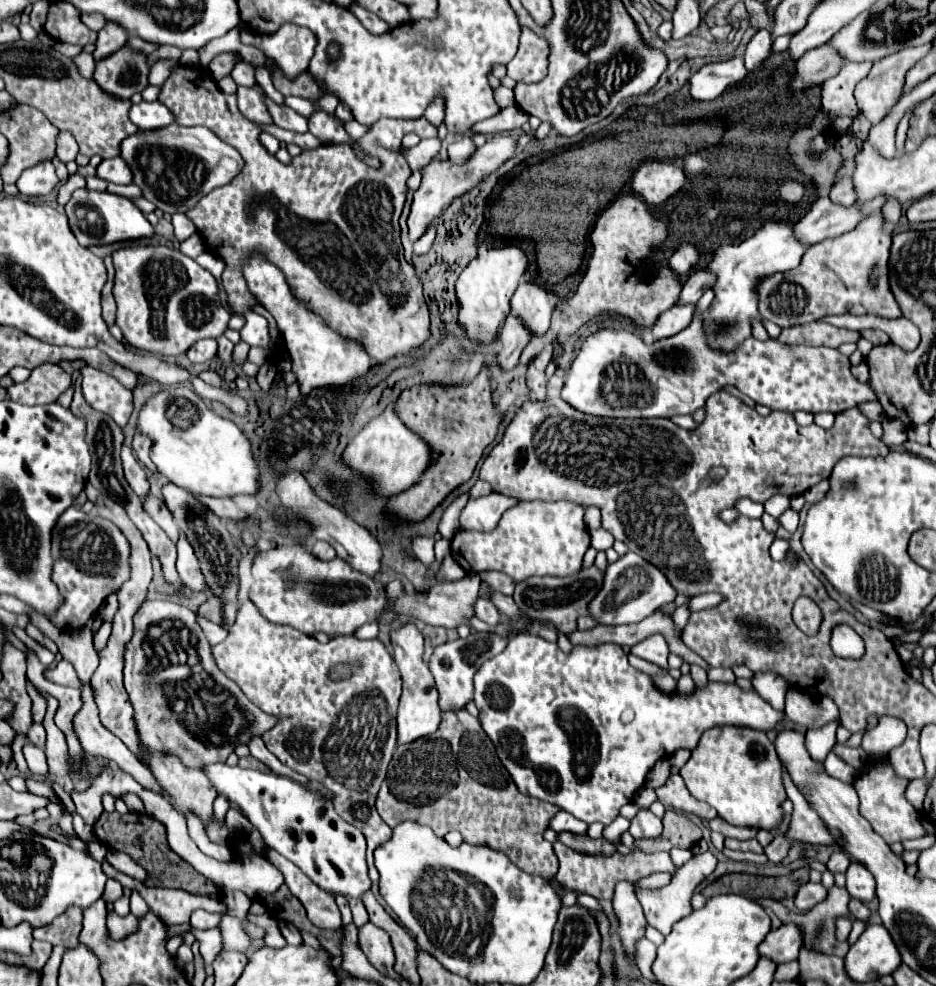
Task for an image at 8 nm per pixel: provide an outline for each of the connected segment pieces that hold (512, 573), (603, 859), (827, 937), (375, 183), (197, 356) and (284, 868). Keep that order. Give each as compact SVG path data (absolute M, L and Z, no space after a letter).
M520 501L518 505L510 507L498 527L490 533L478 531L458 531L450 543L452 557L466 573L482 573L482 571L500 571L514 579L514 583L524 581L528 577L542 577L542 575L556 575L566 577L580 571L582 557L590 547L590 533L584 523L584 507L572 501Z
M556 841L554 843L558 861L560 861L560 869L556 873L556 881L566 889L566 891L580 891L580 893L588 893L596 899L610 899L614 893L616 883L620 881L638 881L642 877L648 877L656 871L668 871L670 875L676 873L676 865L673 863L668 852L642 853L642 851L634 851L630 855L620 855L620 853L612 853L612 855L586 855L580 851L574 851L570 847L566 847L564 843Z
M836 885L828 889L828 895L826 895L824 901L816 903L808 913L802 913L802 915L794 913L794 911L788 911L782 903L764 901L764 905L770 907L782 923L794 923L794 925L800 927L800 931L802 931L802 949L814 949L818 953L836 955L836 957L844 957L848 953L848 943L836 939L836 919L846 917L850 921L856 921L854 915L850 913L850 909L848 909L848 903L850 903L850 893L846 891L846 887L836 887Z
M174 67L160 89L158 101L170 109L178 125L206 125L244 157L242 171L228 185L214 189L200 203L196 203L194 209L190 209L190 221L196 225L204 247L208 247L208 253L220 257L226 265L222 273L222 287L234 315L242 317L246 311L252 311L252 307L260 305L248 289L242 269L244 261L252 253L262 253L266 261L280 267L296 299L300 299L312 313L320 315L340 337L360 343L374 365L384 365L386 361L400 357L400 353L412 353L430 339L430 315L422 295L422 283L414 265L404 259L398 225L408 193L406 181L412 171L396 153L406 133L426 133L428 129L434 129L426 123L426 119L380 119L362 139L358 139L356 145L366 155L378 157L380 167L366 165L354 153L354 145L350 143L322 145L312 151L302 151L290 165L284 165L264 149L260 143L260 127L240 113L236 95L222 93L204 67Z
M214 339L198 341L196 345L192 345L192 349L186 353L186 357L188 357L192 363L212 361L212 359L216 357L216 341L214 341Z
M268 851L266 857L280 867L280 871L284 873L286 885L292 891L292 895L296 895L300 899L300 903L304 905L308 919L320 927L320 929L330 929L330 931L338 931L344 927L342 923L342 915L338 905L334 903L334 897L326 891L322 891L318 885L314 885L292 861L288 861L286 857L282 857L276 851Z

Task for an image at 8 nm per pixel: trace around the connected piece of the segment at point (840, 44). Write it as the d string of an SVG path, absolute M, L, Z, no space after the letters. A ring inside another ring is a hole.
M856 17L846 29L838 31L830 43L834 49L838 49L846 61L876 61L892 53L892 49L884 47L882 43L870 43L862 37L864 27L860 27L860 19Z

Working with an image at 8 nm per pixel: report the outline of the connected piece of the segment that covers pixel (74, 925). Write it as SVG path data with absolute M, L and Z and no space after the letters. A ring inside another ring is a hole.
M68 909L66 913L56 917L56 921L34 929L32 935L34 939L48 941L52 945L76 947L80 929L82 929L82 909Z

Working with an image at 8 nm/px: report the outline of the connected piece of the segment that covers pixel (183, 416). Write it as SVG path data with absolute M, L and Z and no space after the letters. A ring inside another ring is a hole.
M184 385L166 387L150 395L140 409L136 429L142 435L152 439L150 459L156 465L158 473L166 475L174 485L180 485L182 489L188 489L200 495L210 495L210 497L256 493L258 469L256 469L256 461L252 461L252 449L250 449L248 437L232 421L216 415L190 387L184 387Z

